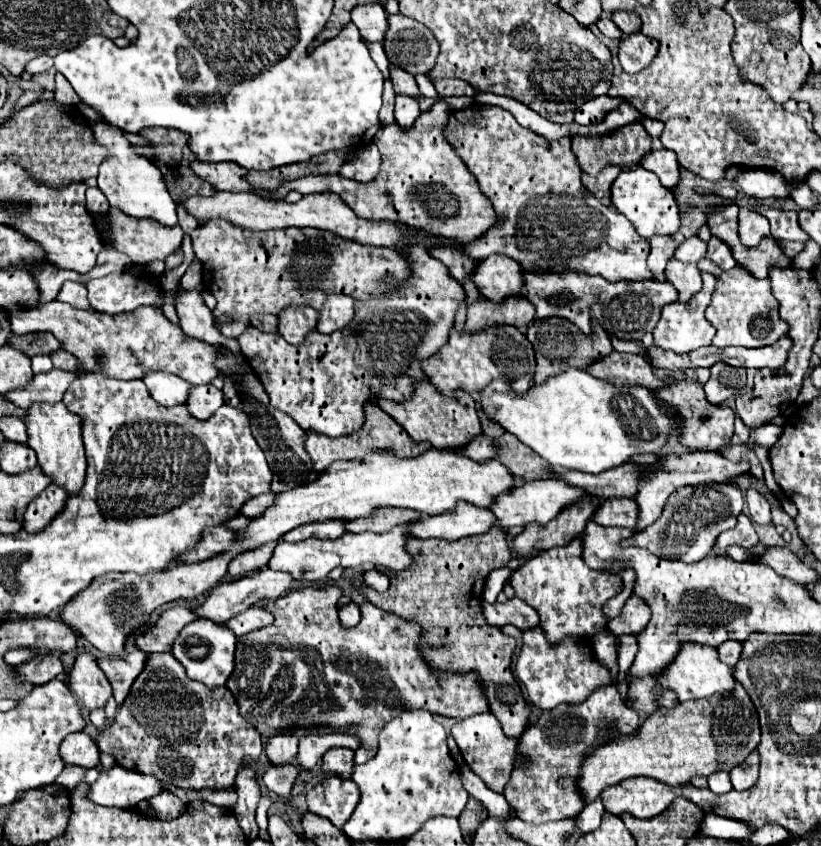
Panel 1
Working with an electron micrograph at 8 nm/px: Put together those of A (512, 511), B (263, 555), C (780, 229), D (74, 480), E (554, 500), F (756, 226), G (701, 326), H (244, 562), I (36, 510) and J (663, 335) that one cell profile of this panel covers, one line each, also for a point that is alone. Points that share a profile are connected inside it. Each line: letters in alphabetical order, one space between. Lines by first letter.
A E
B H
C
D
F
G J
I

